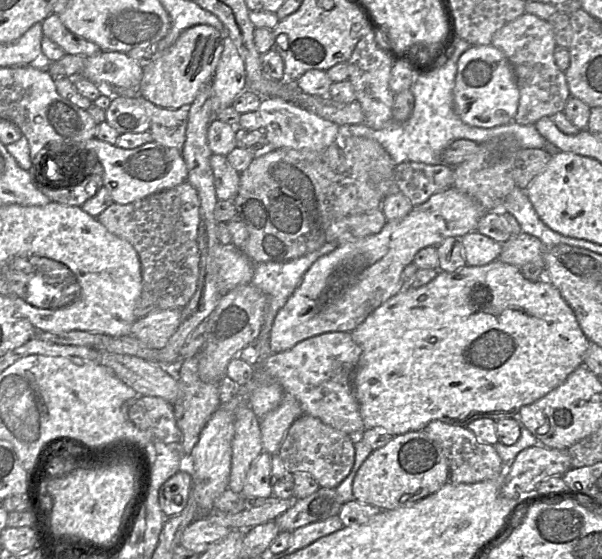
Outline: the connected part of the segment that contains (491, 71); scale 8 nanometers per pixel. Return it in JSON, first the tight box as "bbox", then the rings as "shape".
{"bbox":[453,45,519,128],"shape":[[[471,45],[458,59],[453,101],[455,114],[467,125],[493,128],[513,121],[519,106],[519,89],[513,67],[493,45]]]}

